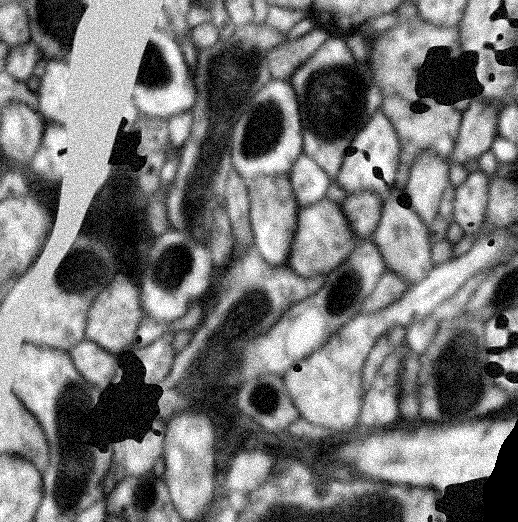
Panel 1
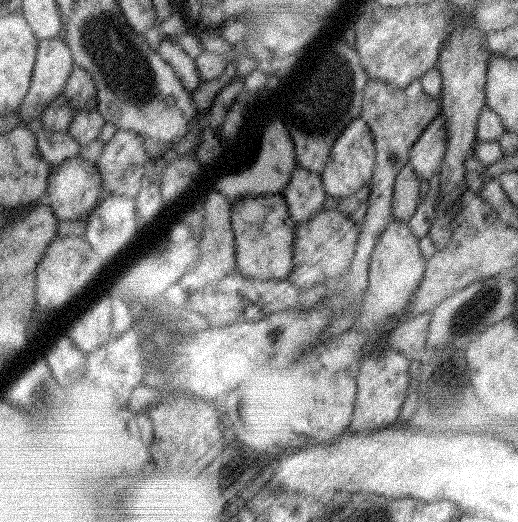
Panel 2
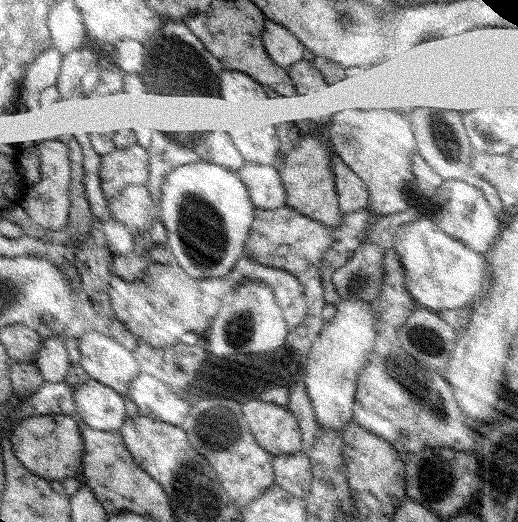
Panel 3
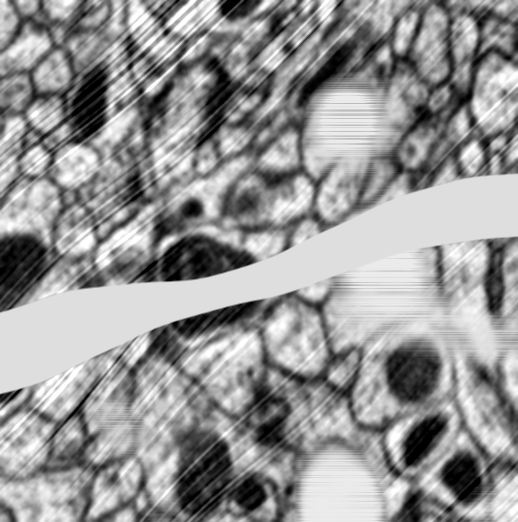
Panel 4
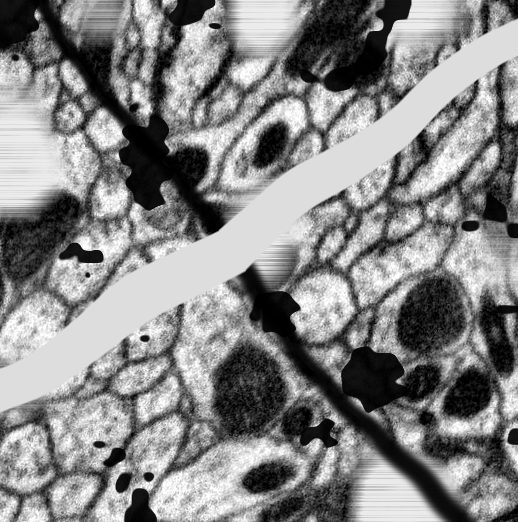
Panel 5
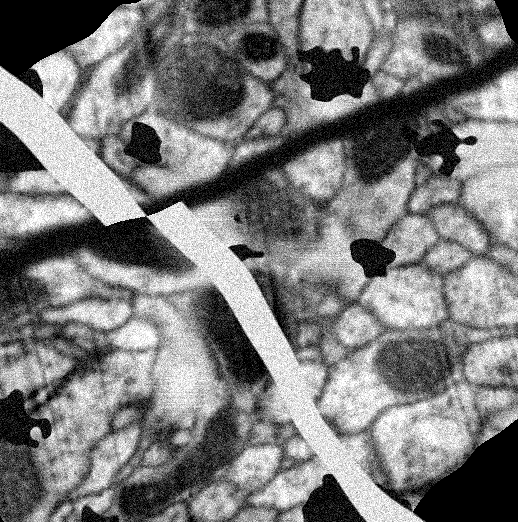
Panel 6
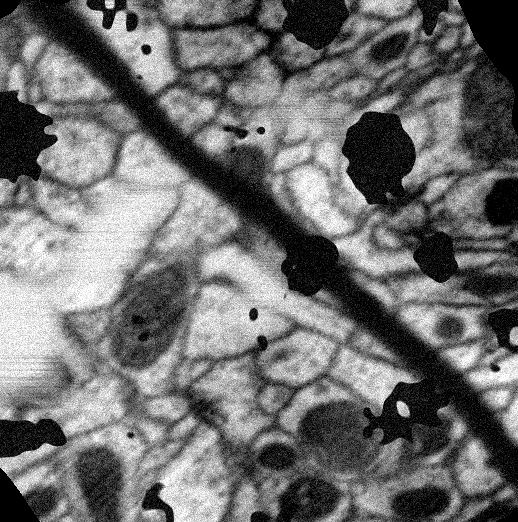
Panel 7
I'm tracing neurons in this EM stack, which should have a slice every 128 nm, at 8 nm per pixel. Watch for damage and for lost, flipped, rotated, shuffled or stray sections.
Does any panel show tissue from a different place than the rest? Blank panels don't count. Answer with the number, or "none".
none

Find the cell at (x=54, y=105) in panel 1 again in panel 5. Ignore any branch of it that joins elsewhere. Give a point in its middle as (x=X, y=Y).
(x=110, y=126)

